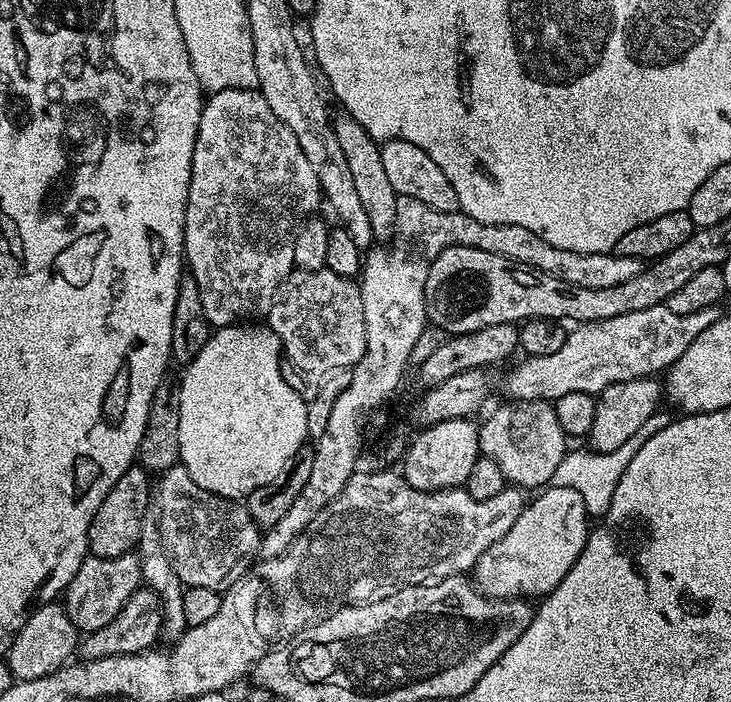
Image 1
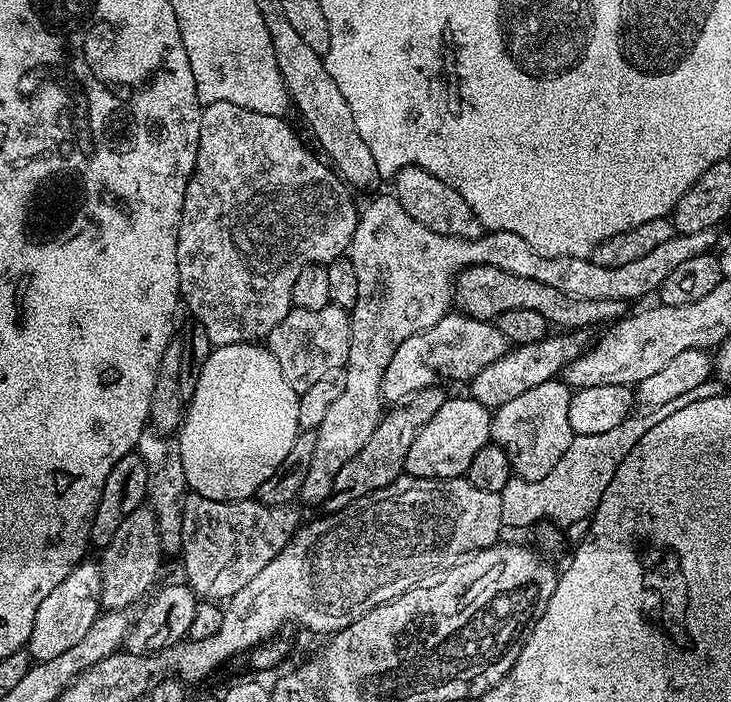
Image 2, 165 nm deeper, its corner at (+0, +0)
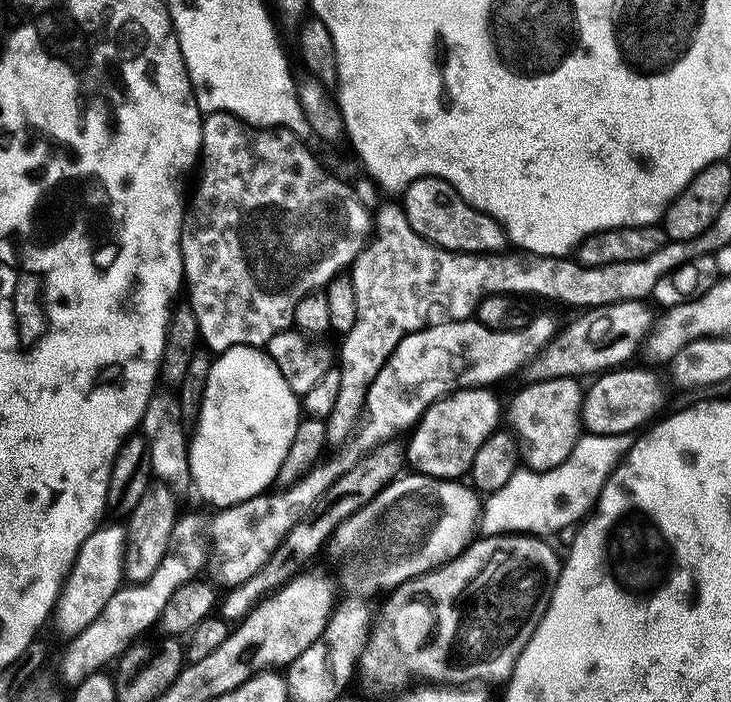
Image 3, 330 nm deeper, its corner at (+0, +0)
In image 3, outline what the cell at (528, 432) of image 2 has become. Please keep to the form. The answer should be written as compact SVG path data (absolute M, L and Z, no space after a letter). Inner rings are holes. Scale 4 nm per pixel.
M573 377L538 380L525 383L525 388L506 404L506 420L520 441L520 458L534 472L545 472L562 462L574 450L582 435L580 411L584 405L585 389L579 388Z

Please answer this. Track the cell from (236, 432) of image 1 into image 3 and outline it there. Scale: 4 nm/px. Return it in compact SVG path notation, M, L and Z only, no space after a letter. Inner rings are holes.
M234 346L230 350L219 353L211 361L209 366L209 376L204 380L205 390L204 397L201 400L200 419L196 423L196 427L190 436L188 446L188 465L190 466L190 474L192 475L191 487L196 488L196 492L208 504L213 504L213 509L219 510L229 508L238 502L246 502L255 496L263 496L275 485L276 475L278 474L278 466L282 466L286 453L290 451L290 442L294 442L294 433L298 431L298 426L302 419L302 400L297 396L294 390L290 390L290 382L286 382L286 378L282 378L282 370L278 370L276 363L268 357L267 351L259 348L251 348L250 346Z

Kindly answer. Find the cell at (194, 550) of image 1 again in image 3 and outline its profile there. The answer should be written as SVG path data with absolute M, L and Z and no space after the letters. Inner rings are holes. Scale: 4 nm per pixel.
M540 314L533 315L525 328L513 332L490 330L474 318L443 323L433 323L398 342L386 366L378 370L378 378L370 382L364 415L356 431L337 447L340 449L332 457L329 455L321 459L316 467L289 488L269 490L263 496L219 509L216 517L211 517L210 571L216 575L217 585L241 584L246 582L246 578L258 574L258 570L266 566L266 558L278 550L282 538L290 534L292 527L311 510L323 492L330 490L330 486L334 486L342 474L349 472L379 444L397 439L401 435L399 432L407 433L435 400L461 388L492 386L495 380L512 376L519 368L520 371L527 369L528 364L551 343L558 332L558 324Z

